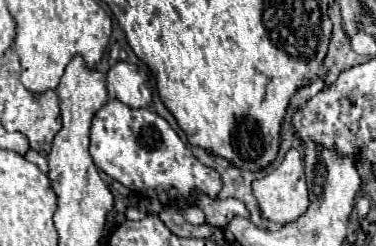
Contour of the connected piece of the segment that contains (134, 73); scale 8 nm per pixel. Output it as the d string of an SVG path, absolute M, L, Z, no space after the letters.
M117 62L109 68L107 72L107 88L117 100L131 108L143 108L151 104L151 88L149 88L149 78L143 70L137 68L137 64L131 62Z

